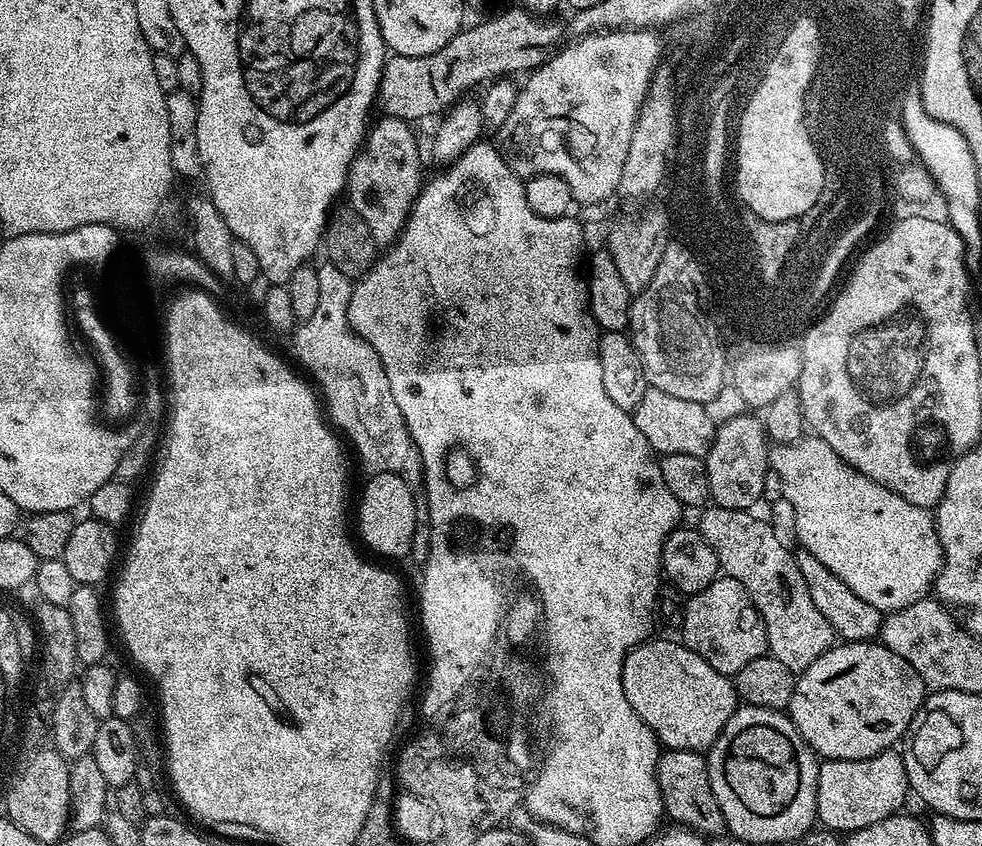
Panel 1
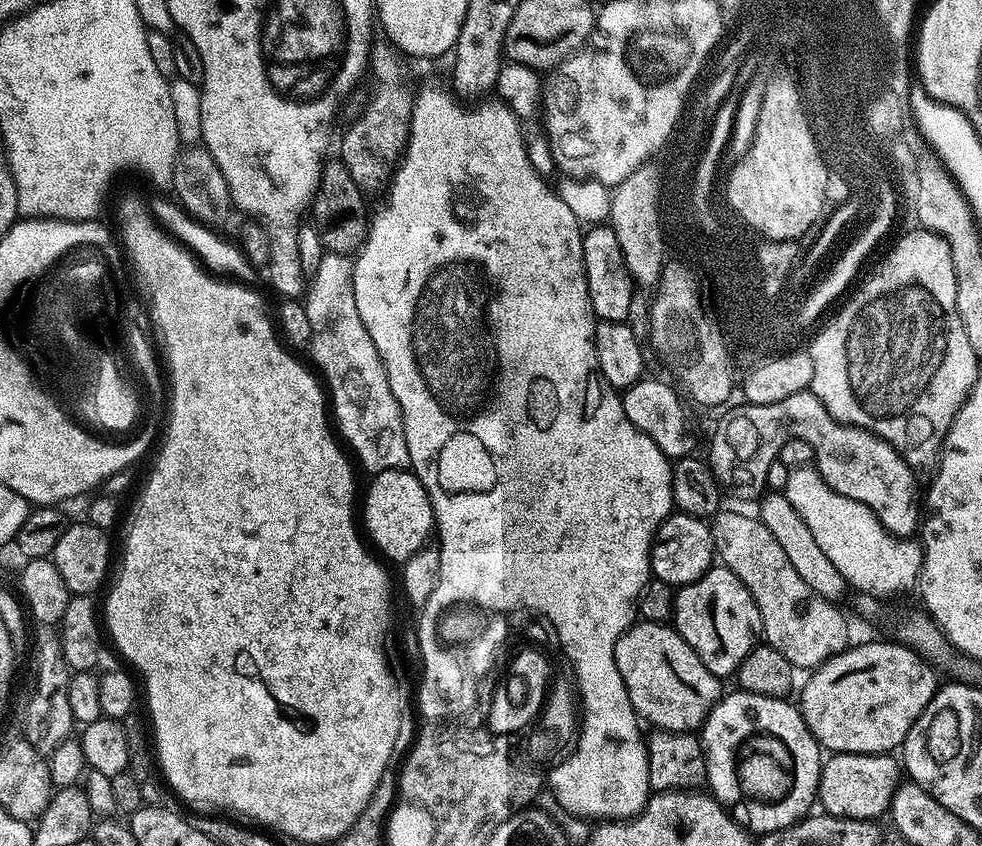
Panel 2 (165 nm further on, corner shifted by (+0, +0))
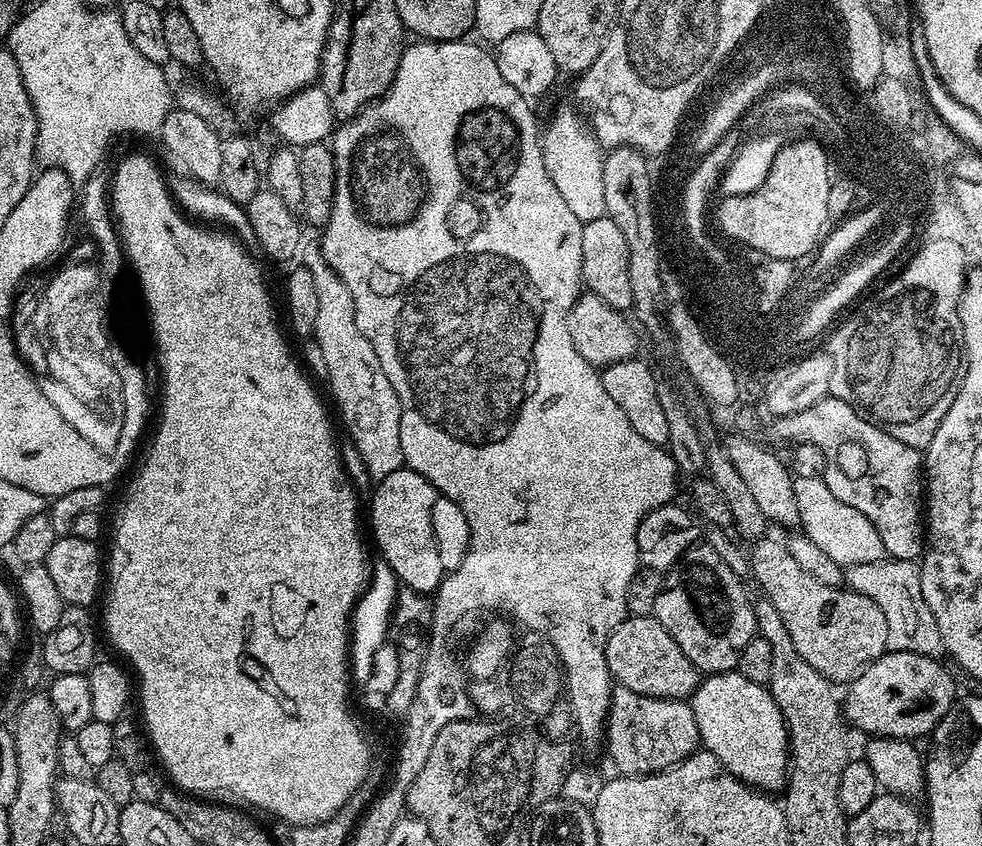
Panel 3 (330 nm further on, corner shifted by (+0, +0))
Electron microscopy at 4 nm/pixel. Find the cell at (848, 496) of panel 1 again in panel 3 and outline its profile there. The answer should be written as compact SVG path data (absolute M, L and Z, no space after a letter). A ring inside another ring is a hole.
M795 478L794 498L798 498L800 528L804 535L809 536L825 554L830 554L834 562L841 566L849 566L858 563L878 563L885 559L882 538L878 538L878 530L872 525L870 518L866 518L866 514L858 514L854 506L838 502L838 498L830 494L823 479Z

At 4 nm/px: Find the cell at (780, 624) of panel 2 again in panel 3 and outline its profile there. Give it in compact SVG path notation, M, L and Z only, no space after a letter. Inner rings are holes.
M757 539L751 545L751 579L760 583L763 599L778 610L798 654L828 680L851 681L861 668L867 668L887 649L886 619L882 610L861 593L822 586L822 582L817 582L794 562L787 543L768 539Z

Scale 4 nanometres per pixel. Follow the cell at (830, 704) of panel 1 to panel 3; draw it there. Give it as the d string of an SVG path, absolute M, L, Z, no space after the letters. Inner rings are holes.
M885 651L883 656L879 656L877 660L873 660L867 668L861 668L855 676L852 677L850 683L847 685L848 693L843 693L842 696L842 711L844 713L845 721L849 725L852 724L860 732L869 732L867 735L869 737L875 738L878 736L889 736L890 738L898 738L899 740L911 740L913 742L919 741L919 736L927 737L935 728L938 726L938 722L943 718L946 713L950 711L953 704L956 703L958 699L958 691L956 692L956 684L952 681L952 676L943 668L941 661L934 657L926 657L918 653L910 652L891 652Z

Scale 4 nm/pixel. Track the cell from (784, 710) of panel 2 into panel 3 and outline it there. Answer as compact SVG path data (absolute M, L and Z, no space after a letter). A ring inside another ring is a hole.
M735 670L708 674L697 684L690 703L698 722L701 745L716 755L726 771L734 774L743 784L764 794L776 794L776 791L779 793L785 787L790 771L788 727L784 725L784 716L765 685L750 682L750 678L742 678L742 674Z

